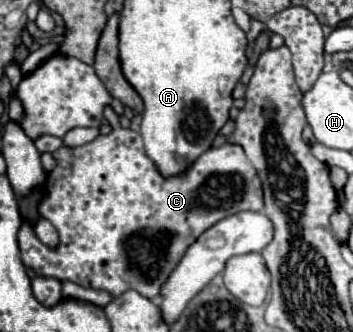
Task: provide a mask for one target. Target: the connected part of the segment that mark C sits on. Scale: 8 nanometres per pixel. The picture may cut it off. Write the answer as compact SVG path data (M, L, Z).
M106 106L103 112L105 119L110 119L112 124L112 132L108 136L98 136L96 140L84 144L84 146L76 146L76 148L70 148L70 146L62 146L58 148L56 152L52 152L52 156L56 158L56 168L48 173L46 178L46 196L42 198L42 202L38 204L38 212L40 216L44 216L46 220L50 220L54 224L54 228L58 230L60 234L60 244L56 250L52 248L46 248L46 246L40 246L40 250L26 250L26 244L20 244L20 254L22 254L22 262L24 266L30 268L30 262L32 262L32 270L38 274L38 276L50 276L50 278L56 278L56 280L72 280L84 288L94 288L94 290L106 290L112 294L112 298L120 296L122 292L126 290L136 290L138 294L142 294L144 298L156 298L158 292L160 292L160 286L166 282L166 276L174 270L174 264L178 264L182 252L186 252L186 248L210 226L214 226L216 222L220 222L222 218L226 216L232 216L236 212L244 212L244 210L252 210L252 212L262 212L264 208L264 198L262 198L262 184L260 184L260 178L252 166L252 162L246 158L244 150L236 144L224 144L224 146L218 146L218 148L210 148L206 150L202 156L198 156L184 172L176 174L176 176L170 176L170 178L164 178L160 172L158 172L158 166L144 154L144 144L142 144L142 136L138 132L132 132L132 130L126 130L126 128L120 128L120 116L116 114L110 106Z

